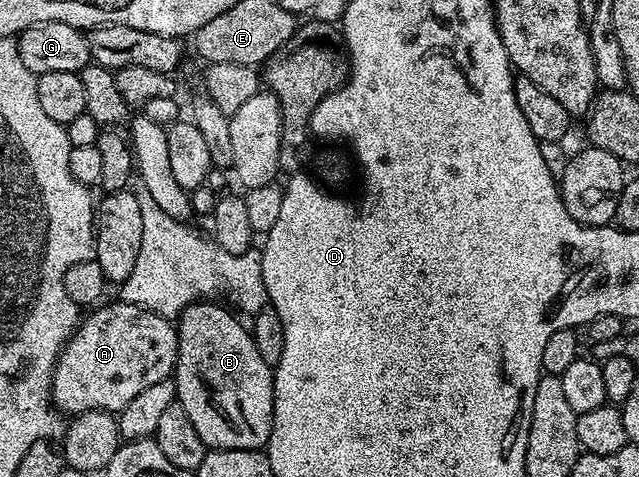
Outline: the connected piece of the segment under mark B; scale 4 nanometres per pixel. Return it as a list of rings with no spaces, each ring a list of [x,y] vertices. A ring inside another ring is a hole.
[[[198,302],[187,306],[176,317],[176,403],[181,404],[183,410],[187,410],[187,418],[191,418],[199,438],[203,438],[203,442],[210,449],[261,450],[268,445],[273,429],[273,368],[263,362],[263,358],[259,358],[259,350],[255,350],[250,329],[246,325],[244,328],[236,320],[238,317],[230,312],[220,308],[217,302]]]

